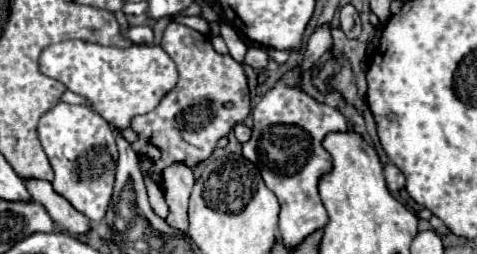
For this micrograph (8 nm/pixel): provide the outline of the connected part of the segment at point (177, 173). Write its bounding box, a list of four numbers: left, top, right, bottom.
[161,162,195,232]

